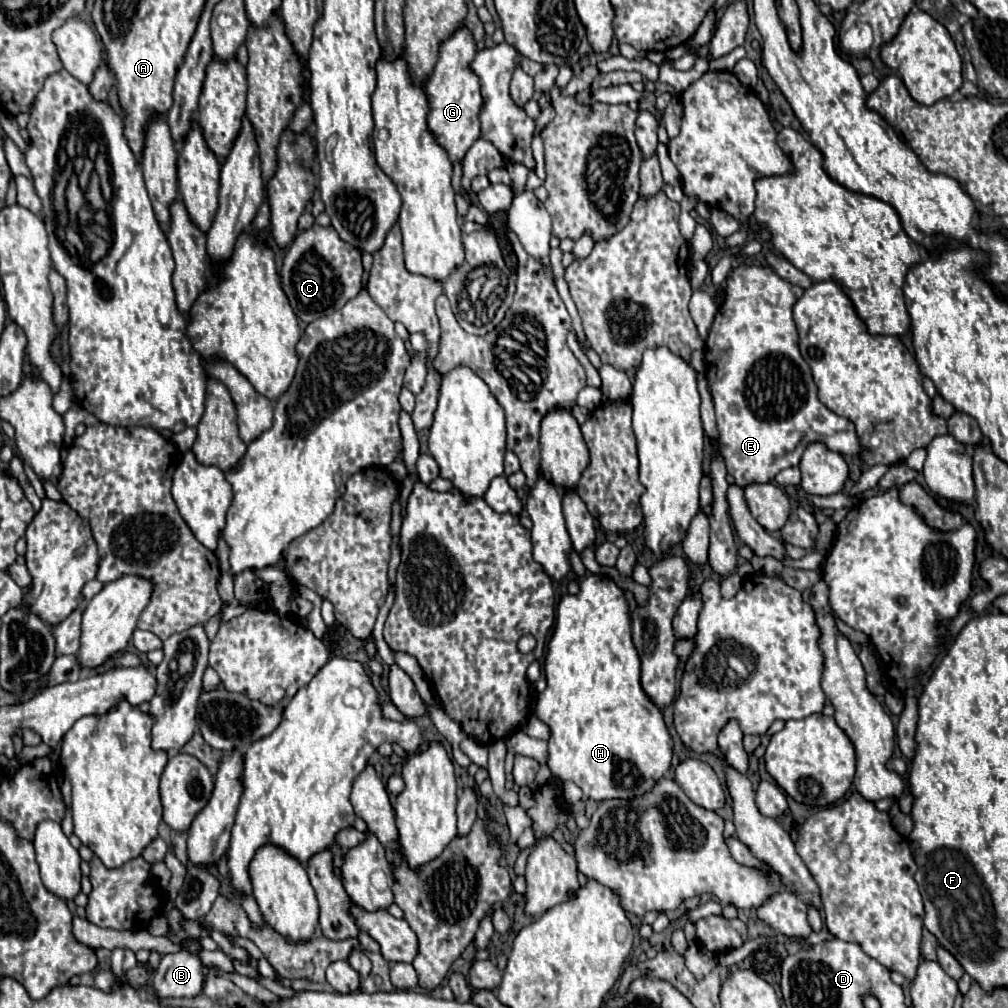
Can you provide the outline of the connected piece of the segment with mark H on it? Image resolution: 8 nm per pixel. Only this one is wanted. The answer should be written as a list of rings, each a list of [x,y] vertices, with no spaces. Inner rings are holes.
[[[586,576],[580,580],[580,594],[576,596],[564,596],[558,604],[558,616],[556,616],[556,630],[554,636],[548,644],[548,654],[546,654],[546,662],[544,662],[544,672],[546,672],[546,690],[538,696],[536,704],[534,704],[534,714],[550,726],[552,736],[548,740],[548,768],[552,770],[552,774],[560,776],[562,780],[570,780],[576,786],[582,788],[584,798],[588,800],[596,800],[596,802],[604,802],[604,800],[612,800],[612,798],[624,798],[630,800],[634,796],[644,796],[646,792],[650,792],[656,784],[656,780],[664,778],[664,774],[670,770],[670,762],[672,762],[672,738],[670,732],[664,724],[664,716],[662,710],[650,700],[650,696],[642,690],[640,684],[640,658],[638,652],[632,644],[632,634],[630,634],[630,618],[628,618],[628,604],[624,598],[624,592],[606,576]]]

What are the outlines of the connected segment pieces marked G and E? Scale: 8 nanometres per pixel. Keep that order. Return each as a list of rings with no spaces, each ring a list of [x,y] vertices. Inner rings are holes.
[[[462,26],[440,46],[440,60],[434,68],[434,74],[424,86],[430,104],[428,128],[454,164],[462,162],[470,146],[480,138],[480,122],[478,122],[478,110],[482,106],[480,84],[476,74],[470,72],[468,68],[474,54],[476,54],[476,46],[472,34],[466,26]]]
[[[738,266],[730,276],[728,276],[728,286],[726,286],[726,298],[720,304],[720,310],[714,318],[714,324],[710,328],[706,346],[704,346],[704,358],[706,358],[706,374],[708,374],[708,382],[710,382],[710,392],[714,398],[714,406],[716,406],[716,420],[718,420],[718,430],[720,430],[720,450],[728,468],[728,474],[732,474],[732,478],[736,480],[736,484],[740,488],[746,488],[750,484],[766,484],[772,482],[778,466],[774,466],[776,460],[780,460],[782,456],[790,454],[794,450],[794,446],[798,446],[798,438],[794,436],[794,432],[810,432],[810,442],[822,442],[826,448],[830,448],[832,452],[838,454],[848,454],[848,456],[858,456],[860,454],[860,444],[858,444],[858,436],[854,432],[854,424],[848,418],[842,418],[838,414],[834,414],[832,410],[828,410],[816,396],[816,384],[812,382],[812,372],[810,366],[806,364],[806,360],[800,356],[798,350],[798,332],[792,320],[792,306],[794,302],[802,296],[802,288],[794,286],[782,278],[778,278],[768,266]]]

